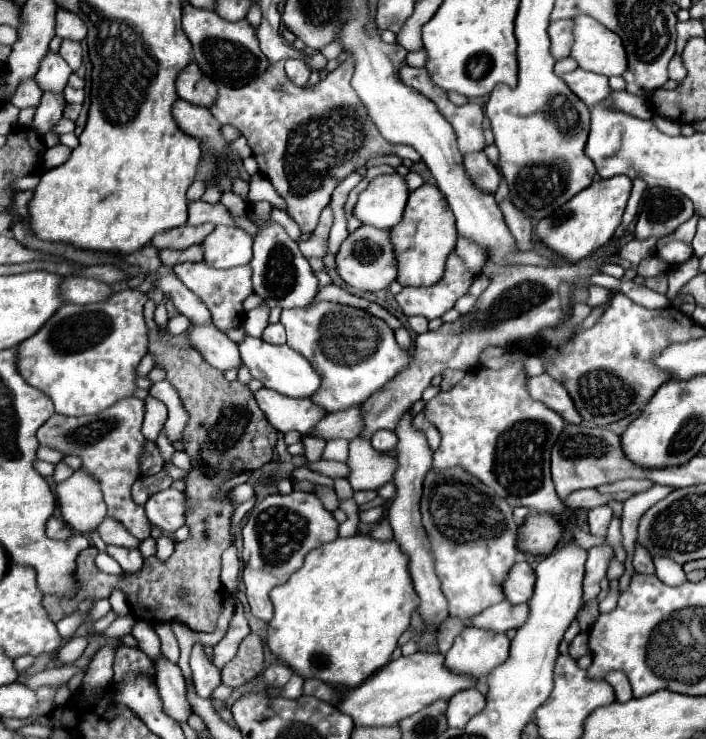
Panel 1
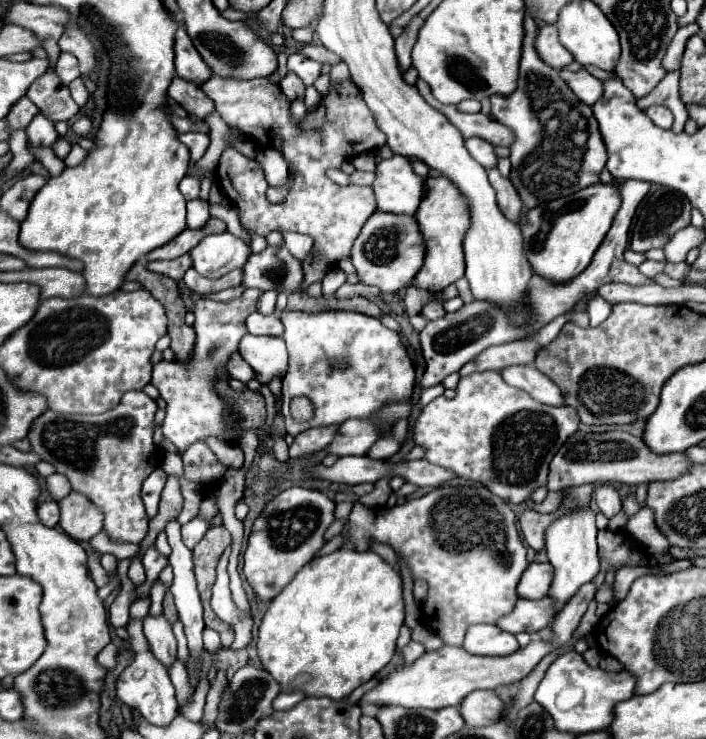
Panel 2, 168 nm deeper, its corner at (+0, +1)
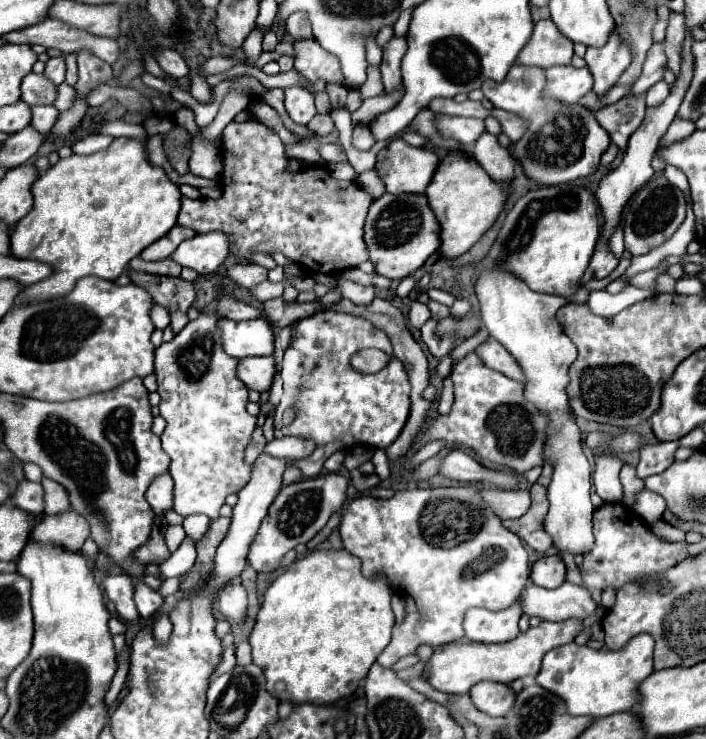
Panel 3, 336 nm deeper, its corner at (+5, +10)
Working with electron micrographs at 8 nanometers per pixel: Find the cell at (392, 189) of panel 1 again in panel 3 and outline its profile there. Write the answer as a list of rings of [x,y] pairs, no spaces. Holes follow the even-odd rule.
[[[395,139],[377,153],[375,171],[385,183],[387,193],[423,193],[437,163],[433,149],[411,147],[403,139]]]

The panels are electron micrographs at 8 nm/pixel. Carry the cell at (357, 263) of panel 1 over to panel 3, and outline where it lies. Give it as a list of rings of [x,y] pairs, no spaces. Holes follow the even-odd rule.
[[[385,193],[379,199],[375,199],[369,207],[367,219],[365,219],[365,247],[369,253],[369,261],[375,265],[375,273],[387,277],[387,279],[405,279],[411,273],[415,273],[439,247],[439,225],[437,219],[433,217],[433,211],[427,205],[425,195],[391,195]]]

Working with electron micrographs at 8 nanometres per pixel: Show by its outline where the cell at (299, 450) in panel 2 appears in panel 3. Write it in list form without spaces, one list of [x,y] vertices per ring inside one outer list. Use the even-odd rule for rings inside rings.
[[[293,435],[273,439],[271,443],[265,445],[265,453],[269,453],[271,457],[285,457],[285,459],[303,459],[311,455],[313,449],[315,449],[315,443],[311,439],[293,437]]]

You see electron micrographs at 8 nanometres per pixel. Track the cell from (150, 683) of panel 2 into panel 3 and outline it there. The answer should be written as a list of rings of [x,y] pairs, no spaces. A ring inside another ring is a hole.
[[[107,573],[103,577],[103,589],[105,595],[115,603],[119,617],[127,625],[139,623],[139,613],[135,609],[135,583],[127,573]]]

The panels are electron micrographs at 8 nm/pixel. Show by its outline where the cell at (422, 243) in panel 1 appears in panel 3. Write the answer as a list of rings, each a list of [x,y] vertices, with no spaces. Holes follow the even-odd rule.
[[[447,153],[447,157],[435,169],[433,181],[425,189],[429,207],[441,225],[441,257],[457,259],[481,239],[481,235],[501,213],[507,199],[507,189],[509,185],[505,185],[505,189],[501,189],[501,185],[493,185],[493,181],[489,181],[485,173],[481,173],[481,167],[473,159],[461,153]]]

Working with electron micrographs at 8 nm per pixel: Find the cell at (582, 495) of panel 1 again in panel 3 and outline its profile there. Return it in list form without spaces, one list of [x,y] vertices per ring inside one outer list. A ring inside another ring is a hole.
[[[483,487],[481,493],[491,503],[491,509],[495,509],[499,513],[501,519],[517,519],[531,505],[531,493],[529,491],[523,491],[523,489],[507,491],[507,489]]]

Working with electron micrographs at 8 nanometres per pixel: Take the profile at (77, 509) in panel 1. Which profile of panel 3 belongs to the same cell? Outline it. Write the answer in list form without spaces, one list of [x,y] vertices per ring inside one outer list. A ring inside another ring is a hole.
[[[67,509],[59,515],[45,515],[39,525],[35,525],[33,539],[43,543],[57,543],[79,551],[89,537],[89,523],[75,509]]]

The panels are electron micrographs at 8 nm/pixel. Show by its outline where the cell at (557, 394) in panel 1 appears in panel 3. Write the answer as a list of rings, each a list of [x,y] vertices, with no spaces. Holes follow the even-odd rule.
[[[487,339],[483,345],[477,347],[475,353],[483,359],[483,363],[487,367],[491,367],[491,369],[507,375],[509,379],[515,379],[519,383],[525,383],[525,375],[523,375],[519,363],[515,361],[515,357],[505,347],[499,345],[499,341]]]

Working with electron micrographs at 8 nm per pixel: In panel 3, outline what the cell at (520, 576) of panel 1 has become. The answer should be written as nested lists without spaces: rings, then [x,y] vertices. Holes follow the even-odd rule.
[[[551,555],[551,557],[541,557],[531,565],[531,583],[545,587],[545,589],[555,589],[565,581],[565,563],[561,567],[561,557]],[[563,569],[563,575],[561,575]]]

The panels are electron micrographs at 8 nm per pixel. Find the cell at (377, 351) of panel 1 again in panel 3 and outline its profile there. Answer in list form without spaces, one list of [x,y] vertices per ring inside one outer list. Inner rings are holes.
[[[327,309],[327,311],[319,311],[311,317],[295,321],[291,325],[291,343],[289,343],[285,357],[283,357],[283,369],[281,369],[283,397],[281,397],[281,403],[277,405],[275,427],[281,429],[283,435],[311,437],[315,441],[315,445],[343,441],[347,449],[351,449],[355,445],[369,445],[375,449],[389,447],[399,437],[399,433],[409,417],[411,385],[409,385],[407,371],[397,357],[391,357],[391,363],[385,369],[381,369],[379,373],[367,375],[367,373],[355,371],[349,363],[351,357],[357,351],[363,351],[369,347],[375,347],[375,349],[381,349],[381,351],[393,355],[393,347],[391,347],[387,333],[383,329],[377,329],[371,321],[365,321],[363,317],[355,317],[349,313]],[[285,407],[297,409],[295,421],[287,427],[281,425],[281,413],[285,411]]]

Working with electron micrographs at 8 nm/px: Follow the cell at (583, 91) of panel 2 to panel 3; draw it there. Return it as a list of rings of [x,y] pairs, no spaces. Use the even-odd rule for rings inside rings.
[[[555,65],[545,71],[545,95],[565,103],[577,103],[593,89],[593,77],[587,67],[575,69],[571,65]]]

